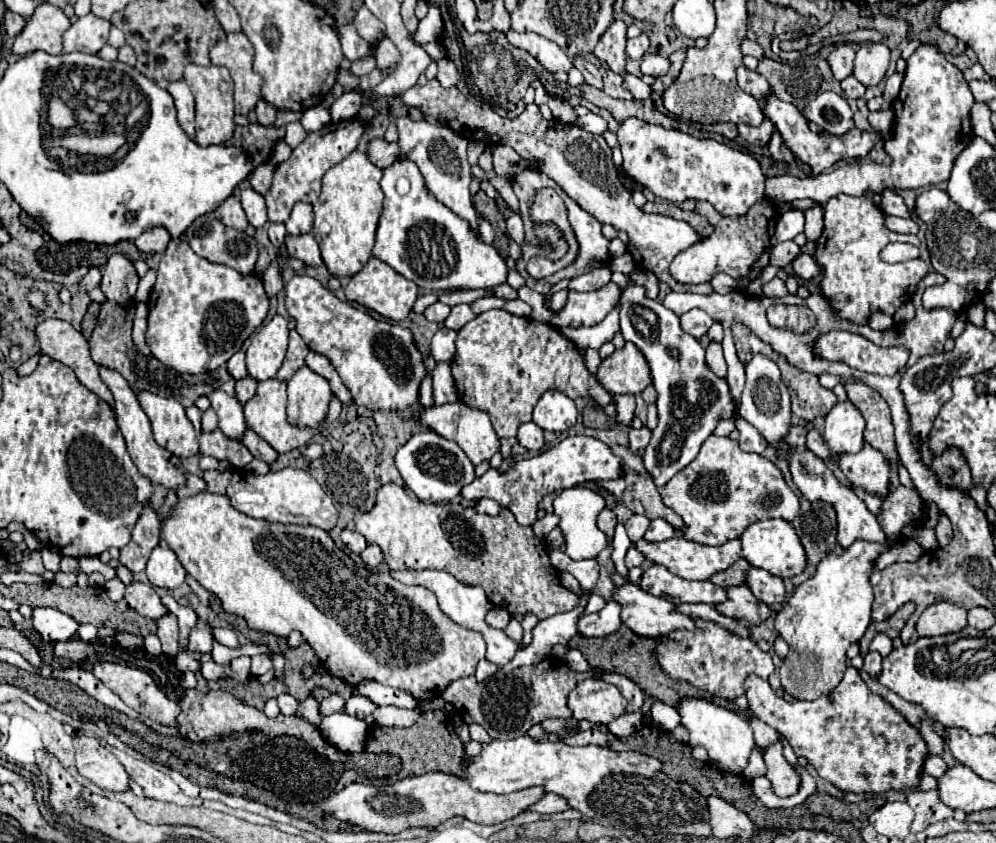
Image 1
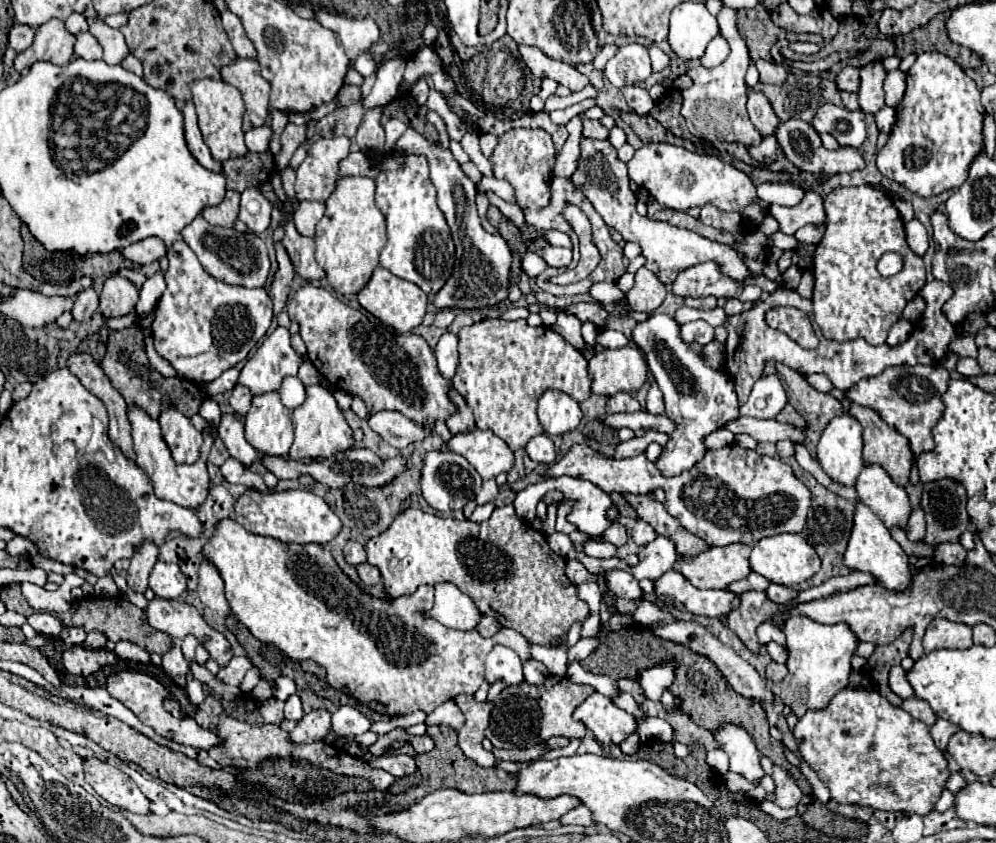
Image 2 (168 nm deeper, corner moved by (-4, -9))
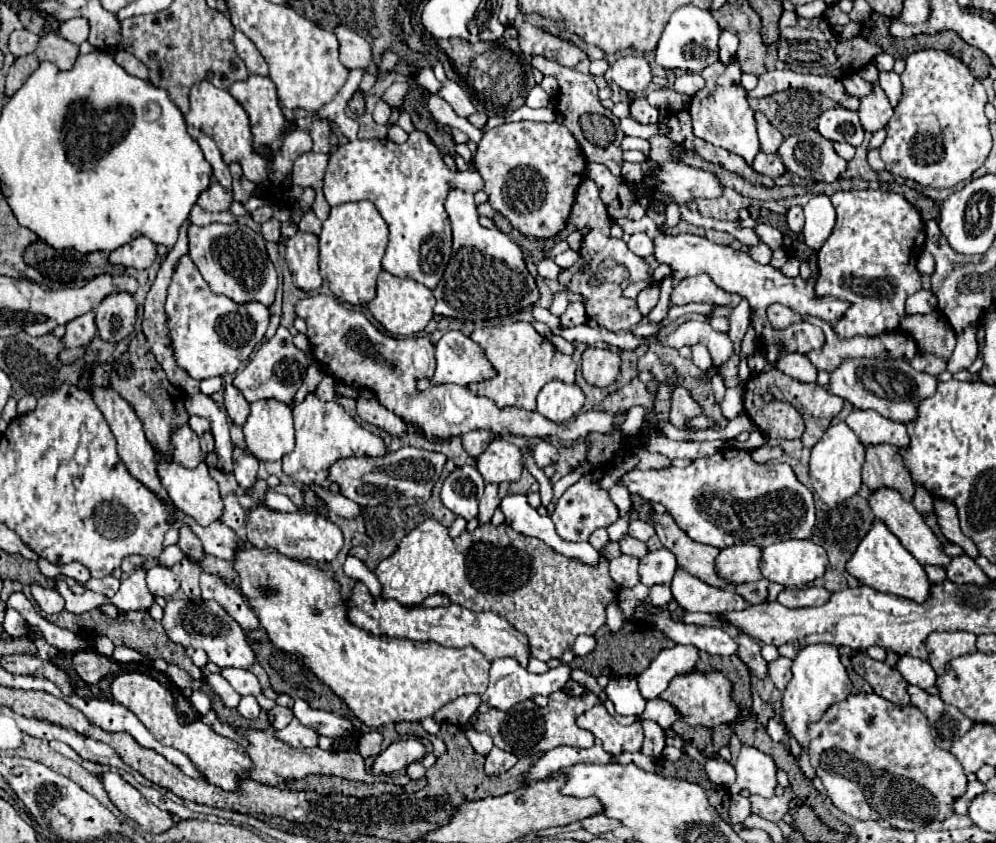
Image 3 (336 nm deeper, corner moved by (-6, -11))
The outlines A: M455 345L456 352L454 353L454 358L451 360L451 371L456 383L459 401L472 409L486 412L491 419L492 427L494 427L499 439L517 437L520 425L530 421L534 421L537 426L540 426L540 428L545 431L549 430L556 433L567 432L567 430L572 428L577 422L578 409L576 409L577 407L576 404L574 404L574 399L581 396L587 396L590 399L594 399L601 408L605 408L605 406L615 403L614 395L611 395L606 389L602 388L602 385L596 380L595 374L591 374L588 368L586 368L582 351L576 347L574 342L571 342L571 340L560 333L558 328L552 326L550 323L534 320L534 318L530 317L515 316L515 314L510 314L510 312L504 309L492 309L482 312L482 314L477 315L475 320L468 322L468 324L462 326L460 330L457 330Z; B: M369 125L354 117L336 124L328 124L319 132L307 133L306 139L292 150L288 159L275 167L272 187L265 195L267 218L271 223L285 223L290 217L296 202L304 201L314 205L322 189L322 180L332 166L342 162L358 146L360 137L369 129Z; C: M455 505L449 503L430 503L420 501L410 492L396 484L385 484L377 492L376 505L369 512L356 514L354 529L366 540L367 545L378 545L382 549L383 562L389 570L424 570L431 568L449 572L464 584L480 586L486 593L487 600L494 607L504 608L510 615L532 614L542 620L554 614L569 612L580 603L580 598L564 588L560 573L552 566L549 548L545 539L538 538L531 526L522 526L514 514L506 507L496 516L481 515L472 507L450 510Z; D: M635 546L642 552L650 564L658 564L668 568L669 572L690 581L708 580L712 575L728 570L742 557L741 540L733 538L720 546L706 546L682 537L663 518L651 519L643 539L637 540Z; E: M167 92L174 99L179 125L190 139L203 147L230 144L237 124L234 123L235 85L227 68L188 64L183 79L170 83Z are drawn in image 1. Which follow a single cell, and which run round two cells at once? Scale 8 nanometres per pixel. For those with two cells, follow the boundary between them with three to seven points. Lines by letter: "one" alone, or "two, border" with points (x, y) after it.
A: two, border (573, 399), (559, 389), (548, 389), (533, 406), (533, 420)
B: one
C: one
D: two, border (679, 533), (664, 541), (649, 542), (643, 540)
E: two, border (183, 79), (194, 98), (195, 139)

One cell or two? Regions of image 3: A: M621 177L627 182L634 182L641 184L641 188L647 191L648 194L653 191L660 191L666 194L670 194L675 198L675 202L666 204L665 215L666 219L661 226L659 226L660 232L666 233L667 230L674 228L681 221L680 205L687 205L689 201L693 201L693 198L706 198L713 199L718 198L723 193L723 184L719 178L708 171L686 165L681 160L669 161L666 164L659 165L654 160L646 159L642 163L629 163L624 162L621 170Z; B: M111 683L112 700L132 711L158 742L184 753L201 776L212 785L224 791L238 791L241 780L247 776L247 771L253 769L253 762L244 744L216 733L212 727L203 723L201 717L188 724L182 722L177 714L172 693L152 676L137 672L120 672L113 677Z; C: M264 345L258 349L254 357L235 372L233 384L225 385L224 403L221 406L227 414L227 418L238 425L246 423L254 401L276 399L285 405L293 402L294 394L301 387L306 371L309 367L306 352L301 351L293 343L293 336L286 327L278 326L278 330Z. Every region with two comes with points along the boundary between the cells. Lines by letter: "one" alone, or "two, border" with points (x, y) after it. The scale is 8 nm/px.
A: one
B: one
C: two, border (233, 383), (241, 394), (251, 403)

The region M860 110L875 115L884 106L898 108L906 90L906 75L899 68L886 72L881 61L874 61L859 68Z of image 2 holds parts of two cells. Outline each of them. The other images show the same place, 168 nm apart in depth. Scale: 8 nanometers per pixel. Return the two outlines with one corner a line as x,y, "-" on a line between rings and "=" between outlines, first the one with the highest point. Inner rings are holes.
874,61
859,68
860,88
859,95
860,110
864,114
875,115
879,109
885,106
885,91
883,88
887,72
881,61
=
899,68
887,72
883,88
885,91
885,106
898,108
906,90
906,75

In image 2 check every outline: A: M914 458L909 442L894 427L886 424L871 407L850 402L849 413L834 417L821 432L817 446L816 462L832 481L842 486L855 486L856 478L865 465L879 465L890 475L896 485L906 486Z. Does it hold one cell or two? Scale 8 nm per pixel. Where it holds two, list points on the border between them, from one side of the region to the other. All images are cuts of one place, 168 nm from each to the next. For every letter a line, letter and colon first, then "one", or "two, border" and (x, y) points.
A: two, border (848, 414), (851, 414), (862, 427), (862, 460), (865, 464)

